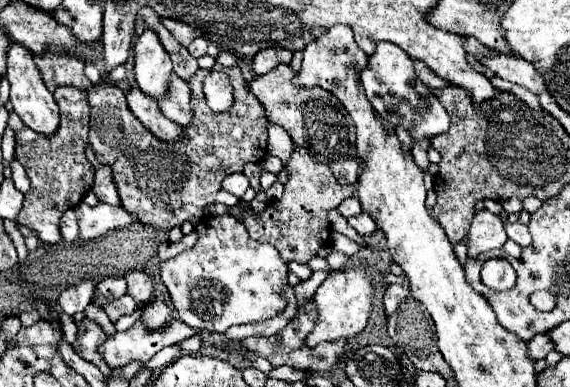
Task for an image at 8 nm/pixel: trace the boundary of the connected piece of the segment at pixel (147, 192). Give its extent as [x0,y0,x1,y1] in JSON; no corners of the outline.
[84,64,268,230]

